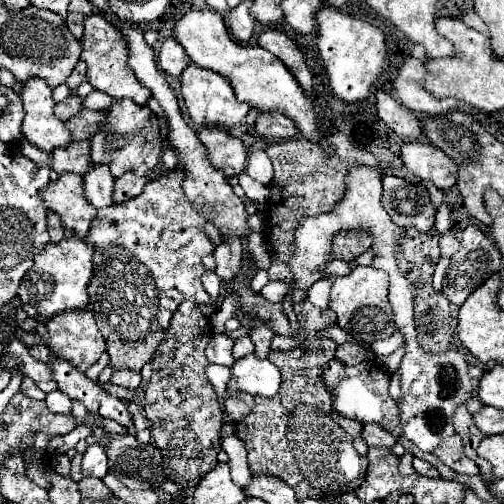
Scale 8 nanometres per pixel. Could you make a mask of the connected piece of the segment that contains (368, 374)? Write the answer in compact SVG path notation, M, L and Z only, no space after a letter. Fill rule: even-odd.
M331 359L327 369L325 369L325 377L323 383L329 387L331 395L333 395L333 407L339 415L349 417L349 419L357 419L361 423L377 423L383 429L389 429L389 433L395 435L395 441L401 443L409 453L413 453L419 459L429 461L431 465L437 465L437 471L441 473L443 479L453 479L455 473L445 467L433 453L425 453L419 451L417 447L413 447L411 441L405 441L403 433L401 433L401 425L399 425L399 411L397 411L397 403L395 399L389 395L389 375L373 361L363 361L355 367L345 367L341 365L337 359Z

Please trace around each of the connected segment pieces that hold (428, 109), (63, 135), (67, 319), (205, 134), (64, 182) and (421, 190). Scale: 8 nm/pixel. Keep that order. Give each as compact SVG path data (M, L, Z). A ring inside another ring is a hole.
M405 57L403 65L397 69L397 75L393 79L393 89L399 101L409 111L421 111L427 113L429 117L437 117L457 109L457 99L453 97L437 99L431 93L427 93L421 83L423 77L425 77L425 67L415 57Z
M31 77L23 83L21 91L23 101L23 137L39 147L45 153L51 153L57 147L67 147L71 141L71 133L63 121L53 115L55 101L51 97L51 89L39 77Z
M79 309L59 313L47 323L47 333L51 351L83 371L105 351L105 339L97 329L91 311Z
M205 127L199 131L201 143L207 147L209 161L227 177L239 175L247 165L247 151L241 139L229 135L221 127Z
M79 173L59 175L59 179L51 181L39 195L41 195L45 207L61 217L61 223L63 223L65 229L71 229L77 237L85 239L85 235L87 235L89 227L91 227L91 221L97 215L97 209L85 199L85 195L83 195L83 177Z
M383 177L383 207L391 221L401 227L417 227L429 231L435 223L435 207L423 183L409 183L407 179Z

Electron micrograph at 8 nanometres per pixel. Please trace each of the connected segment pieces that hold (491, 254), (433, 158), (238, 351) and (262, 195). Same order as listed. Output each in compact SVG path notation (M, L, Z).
M471 225L463 231L463 241L461 241L461 247L459 251L451 257L451 265L445 273L445 283L443 283L443 293L445 297L455 303L455 305L461 305L469 293L473 293L479 285L483 285L495 271L501 269L501 253L497 249L497 245L477 227L477 225Z
M403 143L401 159L409 171L433 181L441 191L451 189L457 181L457 163L431 143Z
M245 335L245 337L235 341L235 345L233 345L233 359L239 361L241 357L245 357L249 353L253 353L253 341L249 339L249 335Z
M241 173L239 175L239 185L243 187L245 195L251 199L251 201L258 201L259 203L265 203L270 197L270 189L267 185L259 183L259 181L253 181L247 173Z

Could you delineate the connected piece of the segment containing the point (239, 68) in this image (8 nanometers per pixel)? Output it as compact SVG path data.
M189 11L173 27L173 37L183 45L191 61L203 69L211 69L231 83L237 101L247 101L259 111L279 111L295 121L301 135L309 141L321 141L323 131L313 111L313 103L305 97L303 89L291 75L291 71L263 47L237 45L225 29L223 17L215 11Z

